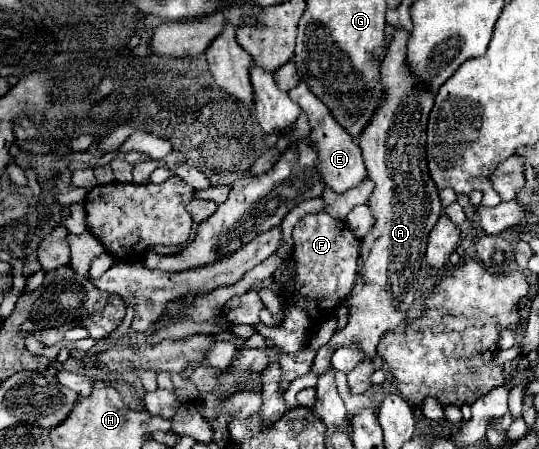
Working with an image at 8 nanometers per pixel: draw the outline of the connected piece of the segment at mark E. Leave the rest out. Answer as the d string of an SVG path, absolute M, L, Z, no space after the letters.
M298 84L298 88L294 88L290 94L290 100L294 100L302 112L306 112L308 122L310 122L310 144L314 146L314 150L318 152L316 158L316 170L322 174L322 180L326 182L328 188L332 188L334 192L346 192L348 188L358 186L364 178L366 178L366 166L362 162L362 154L358 144L350 138L350 134L330 116L328 108L322 104L320 98L316 98L306 84Z

